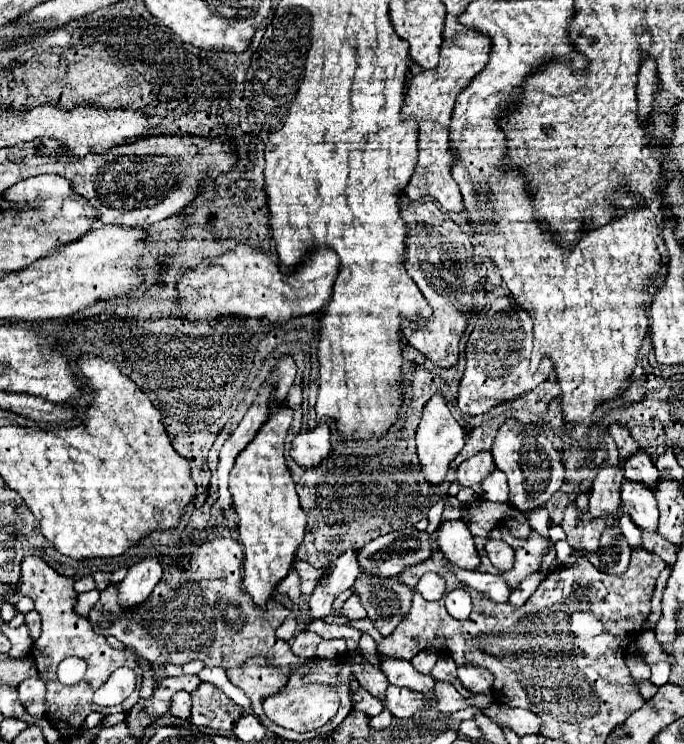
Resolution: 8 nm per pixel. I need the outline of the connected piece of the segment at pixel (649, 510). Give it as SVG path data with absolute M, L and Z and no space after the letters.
M624 480L620 488L620 498L622 510L630 514L634 524L644 530L656 530L658 506L652 488L646 488L646 484L634 484L632 480Z

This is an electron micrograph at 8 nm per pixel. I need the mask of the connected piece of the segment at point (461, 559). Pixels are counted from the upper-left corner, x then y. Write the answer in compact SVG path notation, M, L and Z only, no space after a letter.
M442 520L438 530L432 534L440 552L466 570L476 570L480 564L472 534L464 520Z

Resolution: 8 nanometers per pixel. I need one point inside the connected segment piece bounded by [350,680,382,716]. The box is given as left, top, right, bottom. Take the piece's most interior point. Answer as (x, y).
(362, 699)

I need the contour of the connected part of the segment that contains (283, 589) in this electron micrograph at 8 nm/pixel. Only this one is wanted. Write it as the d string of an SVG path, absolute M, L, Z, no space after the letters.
M290 572L290 574L276 586L276 590L278 590L280 594L290 596L290 600L292 600L294 604L298 604L298 598L300 598L300 580L298 580L298 574L296 574L296 572Z

